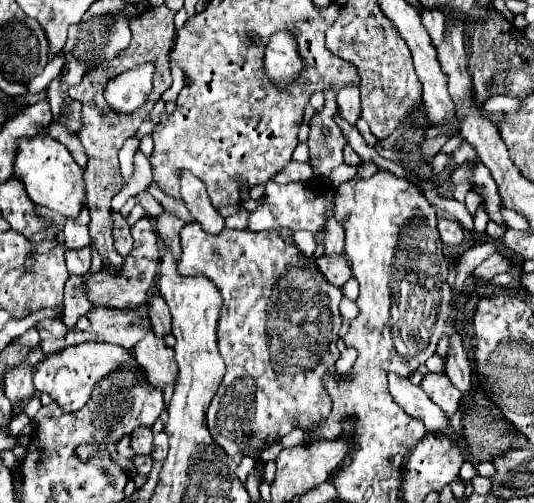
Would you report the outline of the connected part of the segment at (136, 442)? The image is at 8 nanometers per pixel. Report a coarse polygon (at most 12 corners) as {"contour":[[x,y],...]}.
{"contour":[[151,428],[134,430],[130,446],[137,455],[150,455]]}

